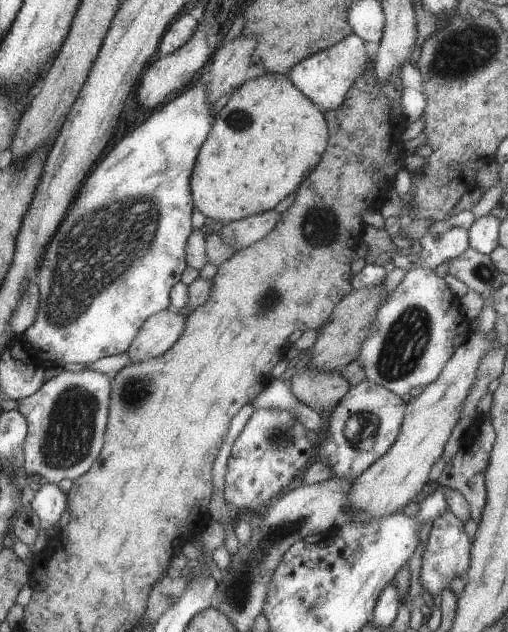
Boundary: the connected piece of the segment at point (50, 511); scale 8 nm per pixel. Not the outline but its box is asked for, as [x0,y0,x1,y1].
[31,483,67,525]

